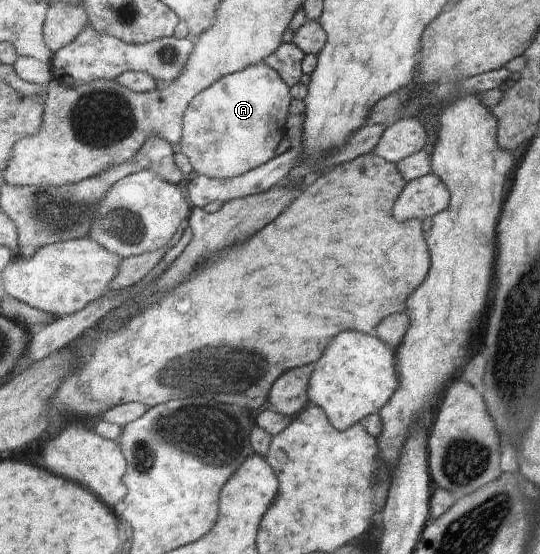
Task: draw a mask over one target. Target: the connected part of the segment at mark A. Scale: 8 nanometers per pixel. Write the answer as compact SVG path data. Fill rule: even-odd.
M263 61L242 71L222 76L194 96L182 120L180 152L191 163L194 175L233 179L261 167L275 156L283 138L283 120L292 102L287 83Z

